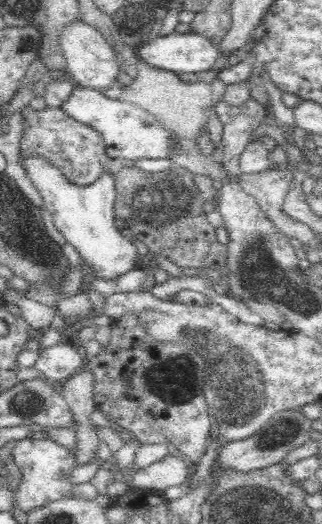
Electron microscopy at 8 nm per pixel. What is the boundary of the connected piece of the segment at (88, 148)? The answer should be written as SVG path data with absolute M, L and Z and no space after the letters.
M29 105L18 116L22 121L19 151L21 162L25 158L36 157L54 167L67 183L81 188L99 179L109 157L105 155L104 139L92 127L70 117L61 106L33 109Z

